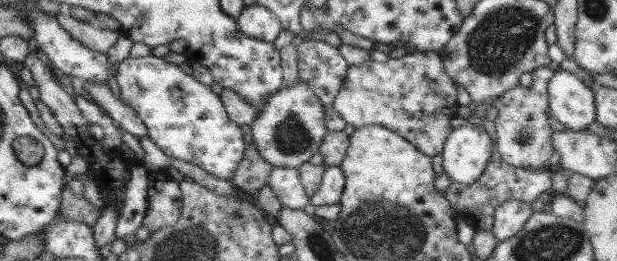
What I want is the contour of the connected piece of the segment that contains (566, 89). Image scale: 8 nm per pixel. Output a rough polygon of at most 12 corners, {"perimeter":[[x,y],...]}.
{"perimeter":[[559,70],[549,115],[576,131],[596,122],[594,90]]}

